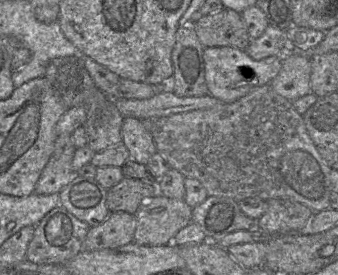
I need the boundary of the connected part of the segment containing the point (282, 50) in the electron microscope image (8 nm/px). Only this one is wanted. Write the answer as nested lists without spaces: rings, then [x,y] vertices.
[[[271,25],[267,26],[260,37],[250,40],[246,48],[246,52],[249,56],[256,61],[269,56],[275,56],[280,60],[284,60],[295,51],[288,31],[280,30]]]

